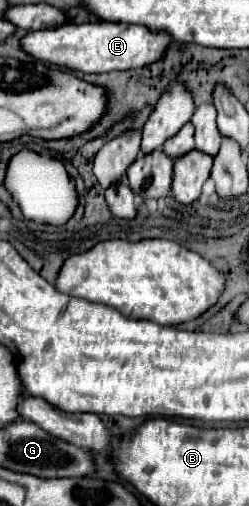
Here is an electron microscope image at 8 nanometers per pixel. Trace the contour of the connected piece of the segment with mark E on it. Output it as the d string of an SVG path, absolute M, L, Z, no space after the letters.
M88 22L88 24L64 24L54 30L30 32L22 38L22 48L38 60L66 66L84 74L100 74L112 70L144 68L166 54L174 40L166 32L152 34L146 26L130 26L122 22Z

